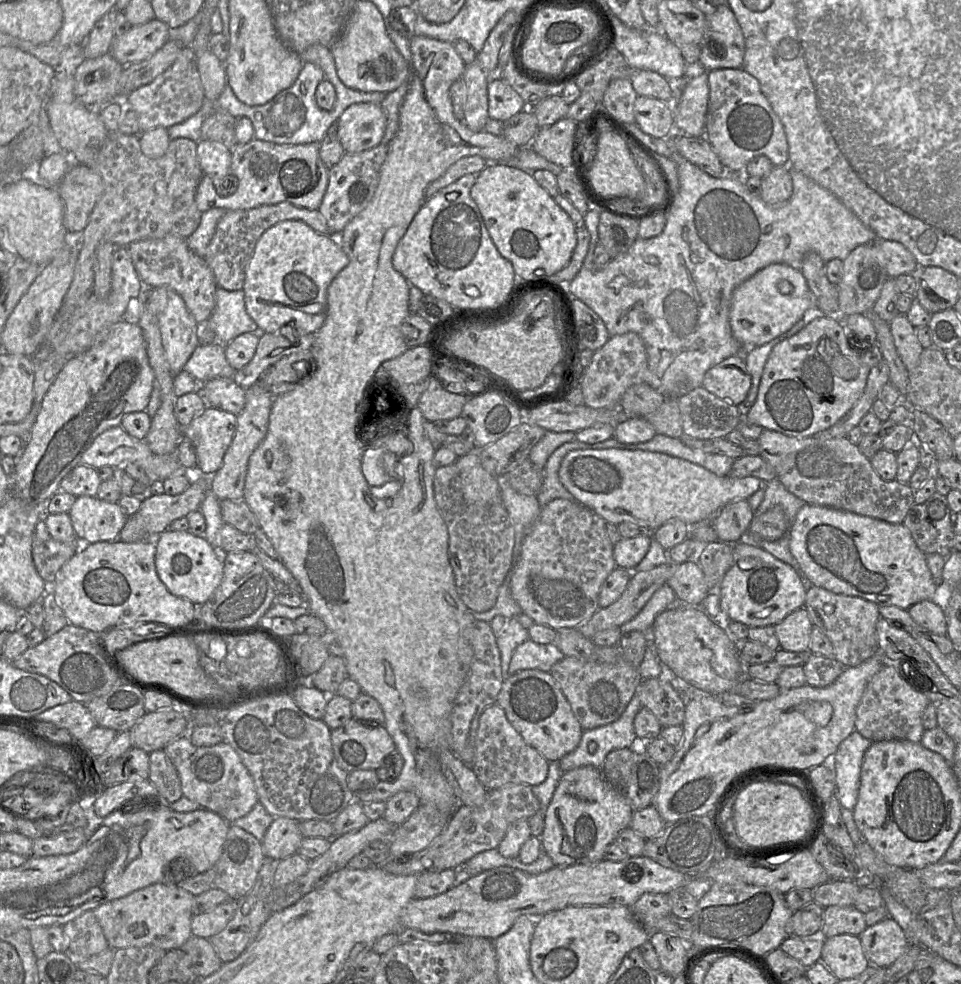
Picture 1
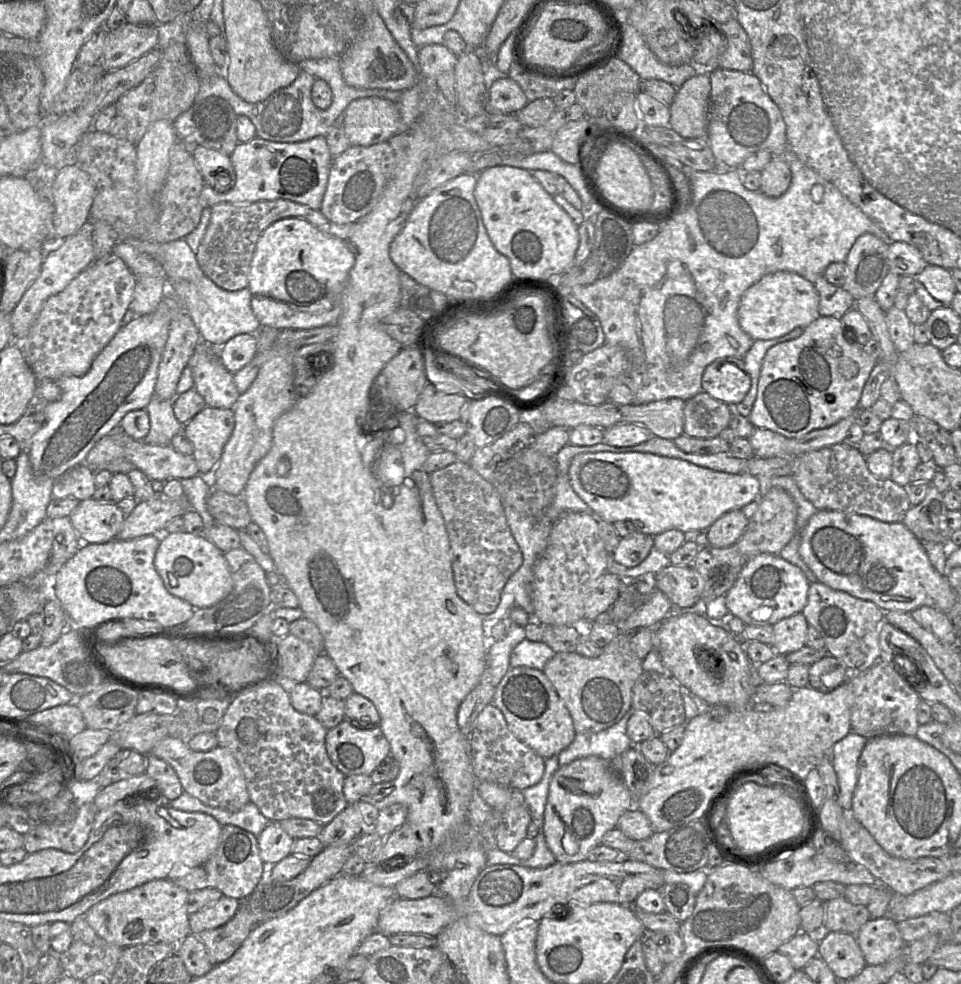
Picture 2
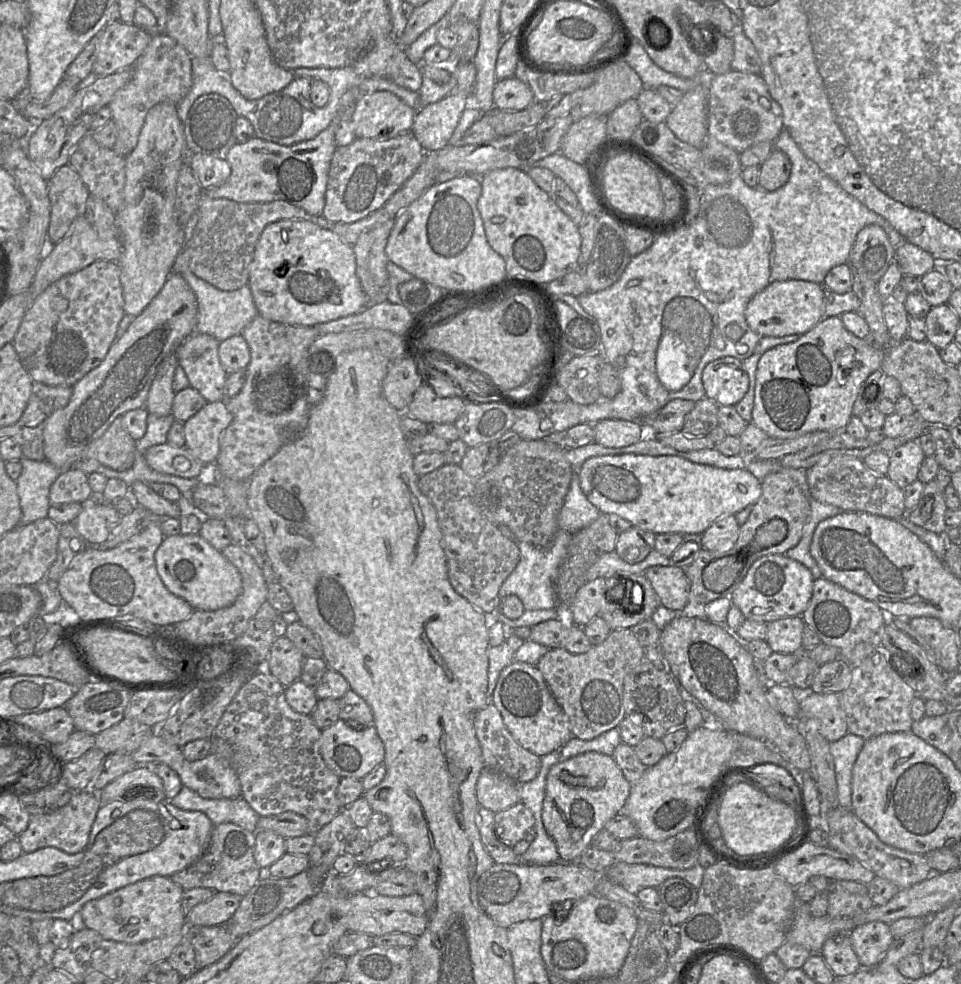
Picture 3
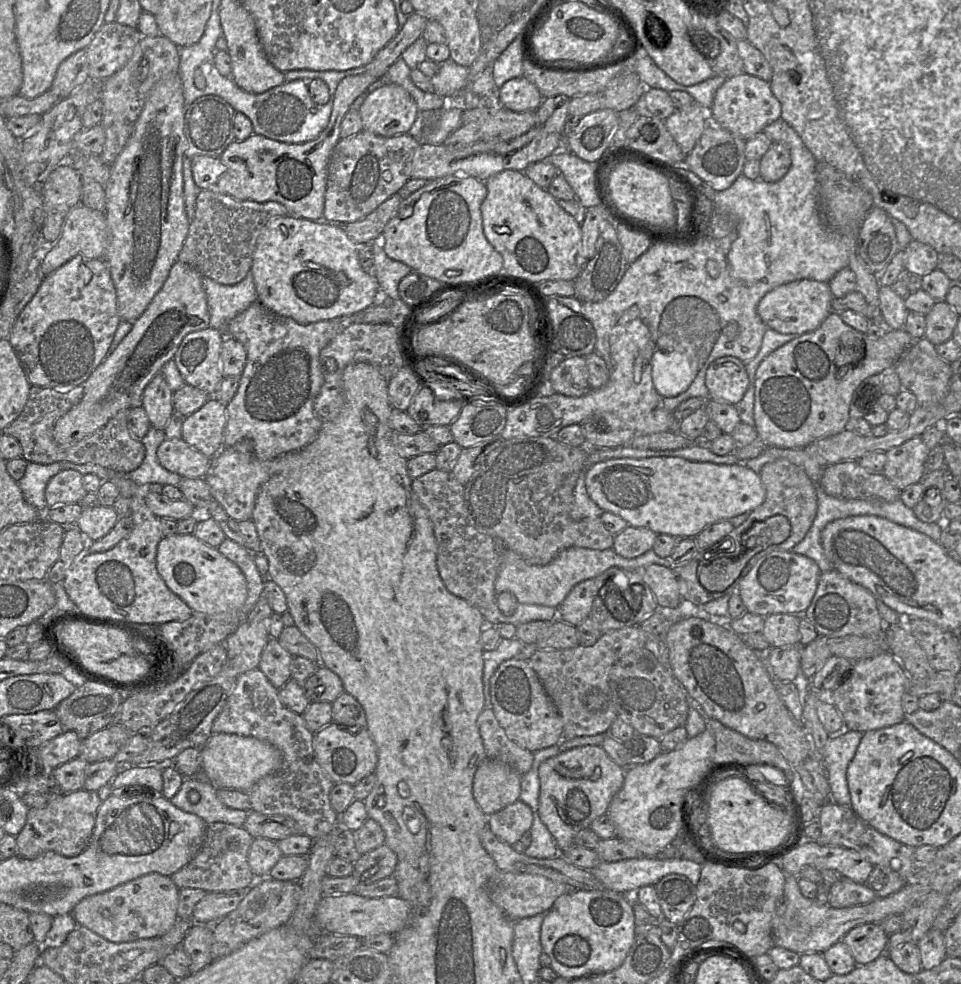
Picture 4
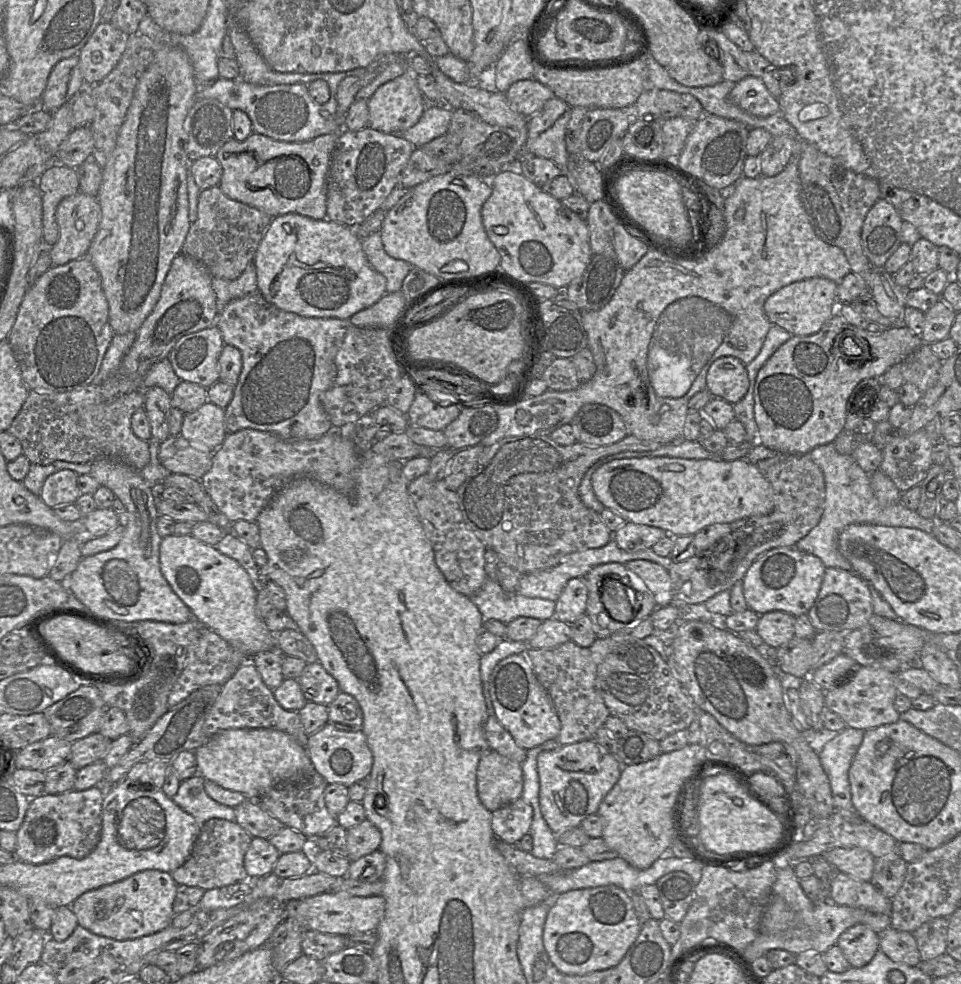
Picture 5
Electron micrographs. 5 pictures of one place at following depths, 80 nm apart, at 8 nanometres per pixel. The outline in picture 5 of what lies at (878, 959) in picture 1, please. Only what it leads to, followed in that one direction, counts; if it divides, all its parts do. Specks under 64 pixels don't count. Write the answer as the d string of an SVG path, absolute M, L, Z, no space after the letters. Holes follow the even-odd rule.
M856 924L843 932L837 941L851 967L867 965L875 956L879 947L879 934L869 926Z

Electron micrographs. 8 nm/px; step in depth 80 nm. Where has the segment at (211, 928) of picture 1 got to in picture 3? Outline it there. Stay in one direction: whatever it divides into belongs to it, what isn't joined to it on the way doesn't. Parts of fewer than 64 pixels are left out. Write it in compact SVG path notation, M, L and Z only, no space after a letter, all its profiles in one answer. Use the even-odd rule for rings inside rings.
M215 893L210 899L197 904L187 917L192 926L226 925L238 907L242 897L232 893Z

